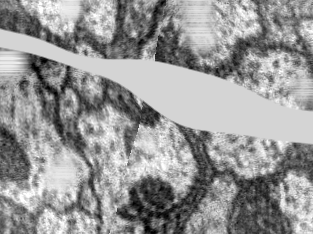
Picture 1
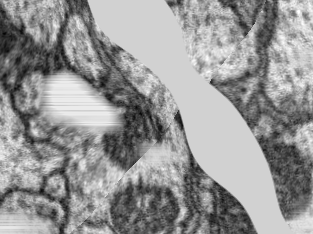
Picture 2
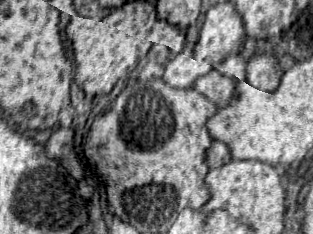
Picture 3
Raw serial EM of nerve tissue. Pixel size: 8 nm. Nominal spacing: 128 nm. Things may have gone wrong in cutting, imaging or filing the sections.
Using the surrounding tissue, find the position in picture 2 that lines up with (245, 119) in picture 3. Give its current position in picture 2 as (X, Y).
(23, 156)

